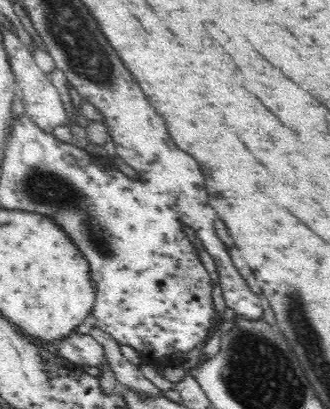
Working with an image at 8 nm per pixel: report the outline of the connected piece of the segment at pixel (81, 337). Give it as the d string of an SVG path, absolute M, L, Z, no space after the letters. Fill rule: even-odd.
M72 333L64 341L48 345L47 349L79 366L92 365L92 367L100 368L106 362L105 351L101 343L89 333Z

